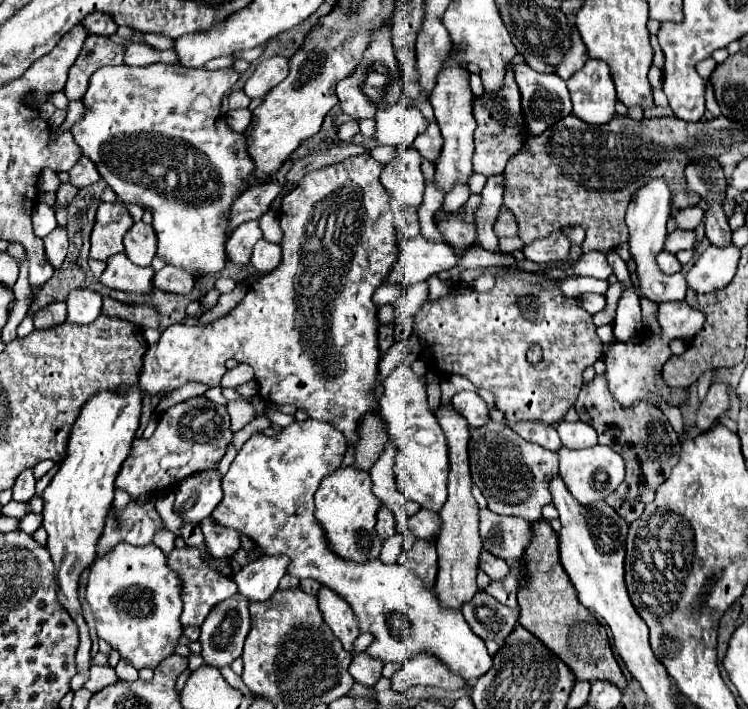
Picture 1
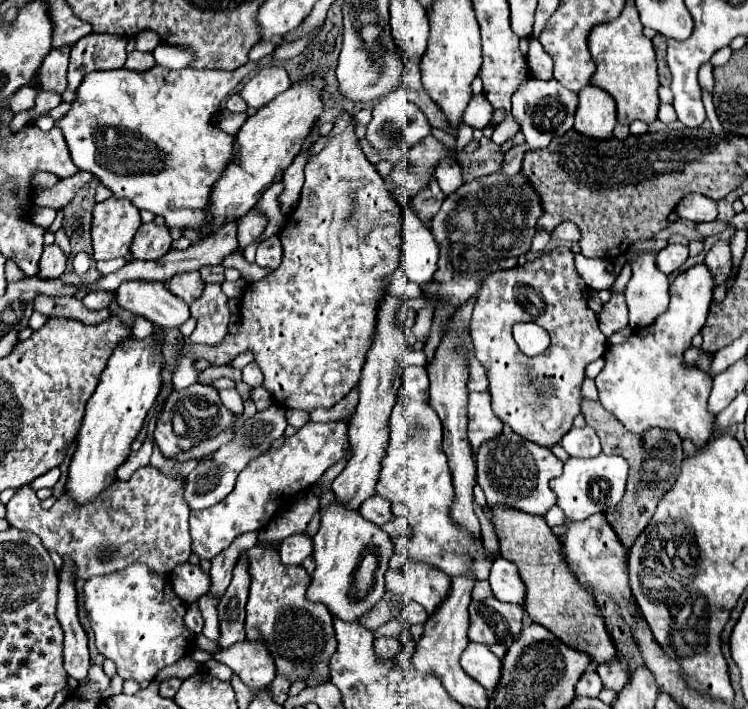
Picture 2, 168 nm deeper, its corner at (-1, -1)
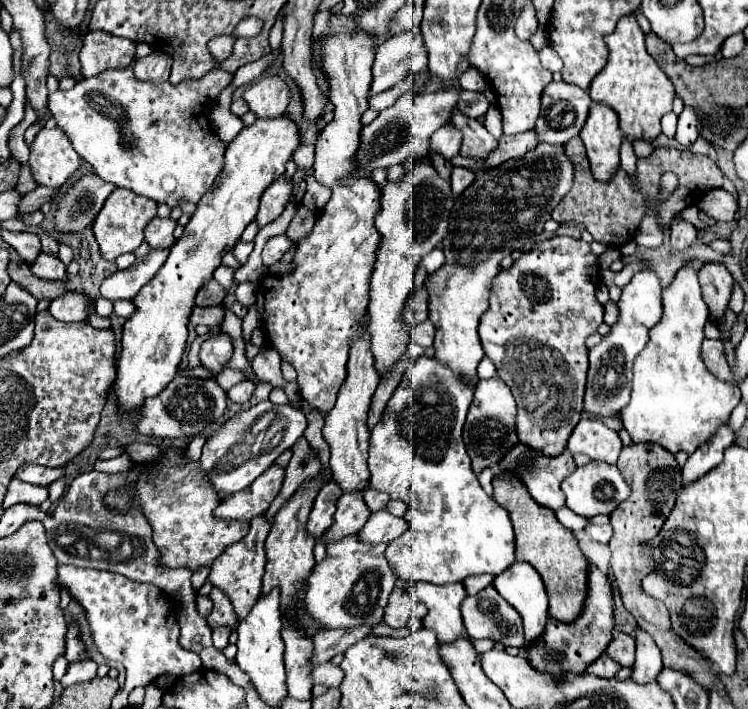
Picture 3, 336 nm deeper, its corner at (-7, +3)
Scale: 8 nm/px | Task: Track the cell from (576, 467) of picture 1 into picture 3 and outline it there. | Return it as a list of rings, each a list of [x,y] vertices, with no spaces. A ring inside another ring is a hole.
[[[592,460],[586,466],[580,466],[562,482],[562,492],[566,494],[566,506],[576,512],[578,516],[596,516],[596,514],[610,514],[612,510],[618,508],[628,496],[630,496],[630,486],[622,478],[618,466],[610,466],[606,462]]]

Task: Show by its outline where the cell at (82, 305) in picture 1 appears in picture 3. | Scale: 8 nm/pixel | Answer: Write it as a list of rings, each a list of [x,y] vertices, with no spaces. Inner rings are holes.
[[[150,250],[144,258],[136,260],[130,268],[118,270],[108,276],[100,286],[100,296],[108,300],[132,300],[166,262],[168,250]]]

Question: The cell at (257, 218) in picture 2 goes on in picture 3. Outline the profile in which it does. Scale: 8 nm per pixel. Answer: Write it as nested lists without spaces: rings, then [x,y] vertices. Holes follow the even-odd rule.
[[[282,176],[274,184],[270,184],[268,190],[260,198],[260,210],[256,214],[258,228],[262,228],[262,226],[270,224],[272,220],[276,220],[282,214],[282,210],[284,210],[290,196],[292,196],[292,184],[286,176]]]

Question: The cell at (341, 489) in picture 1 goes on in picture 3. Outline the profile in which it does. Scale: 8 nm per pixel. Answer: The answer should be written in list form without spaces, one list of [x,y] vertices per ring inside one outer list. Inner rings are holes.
[[[358,534],[326,542],[326,558],[314,566],[306,588],[306,608],[324,628],[350,628],[382,622],[396,574],[386,558],[386,544],[366,544]]]

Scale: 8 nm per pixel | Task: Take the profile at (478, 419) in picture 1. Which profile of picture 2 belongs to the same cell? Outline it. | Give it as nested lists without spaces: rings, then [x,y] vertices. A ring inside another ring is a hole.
[[[470,392],[468,402],[468,440],[472,446],[472,452],[476,454],[478,448],[488,442],[490,438],[498,436],[502,432],[502,422],[496,418],[496,414],[490,408],[490,392]]]

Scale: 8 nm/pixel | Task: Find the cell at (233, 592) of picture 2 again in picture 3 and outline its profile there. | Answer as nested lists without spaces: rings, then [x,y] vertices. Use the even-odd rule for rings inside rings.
[[[264,516],[254,518],[254,520],[250,522],[248,534],[246,534],[240,542],[230,544],[230,546],[220,554],[220,558],[214,560],[214,564],[210,566],[212,572],[210,572],[208,580],[210,580],[214,586],[222,588],[222,590],[228,594],[228,598],[230,598],[230,602],[232,602],[232,606],[234,606],[234,612],[236,612],[236,618],[238,618],[238,620],[246,618],[246,614],[252,610],[254,602],[256,602],[258,596],[260,596],[260,586],[262,586],[262,576],[264,576],[264,566],[266,566],[264,540],[266,540],[268,532],[270,532],[270,524],[266,522],[266,518],[264,518]]]

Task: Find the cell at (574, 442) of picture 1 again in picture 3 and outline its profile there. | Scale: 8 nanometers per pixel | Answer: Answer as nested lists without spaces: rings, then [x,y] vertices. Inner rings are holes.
[[[582,418],[578,422],[568,440],[568,450],[572,454],[586,454],[592,460],[604,460],[608,464],[616,464],[620,448],[622,440],[618,432],[606,428],[602,422],[594,422],[588,418]]]

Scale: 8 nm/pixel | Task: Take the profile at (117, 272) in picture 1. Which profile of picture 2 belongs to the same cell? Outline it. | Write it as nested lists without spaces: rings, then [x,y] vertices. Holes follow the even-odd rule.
[[[124,282],[118,290],[116,302],[124,308],[130,310],[134,314],[140,314],[144,318],[148,318],[154,326],[160,328],[180,328],[188,318],[190,318],[190,308],[188,304],[184,304],[178,296],[174,296],[162,282]]]

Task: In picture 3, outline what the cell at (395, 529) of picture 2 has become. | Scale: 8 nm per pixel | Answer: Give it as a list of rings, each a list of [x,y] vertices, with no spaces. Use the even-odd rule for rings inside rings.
[[[374,512],[370,514],[370,520],[366,522],[366,526],[362,528],[362,532],[358,534],[360,540],[370,542],[370,544],[378,544],[378,542],[392,542],[394,538],[398,538],[402,532],[406,530],[406,520],[392,516],[388,512]]]

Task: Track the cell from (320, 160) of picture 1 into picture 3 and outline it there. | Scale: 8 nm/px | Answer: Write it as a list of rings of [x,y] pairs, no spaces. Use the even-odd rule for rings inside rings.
[[[534,130],[524,132],[524,134],[516,134],[516,136],[502,136],[498,140],[498,148],[494,152],[490,152],[486,158],[482,160],[474,160],[474,158],[464,158],[464,156],[454,156],[450,158],[452,166],[466,166],[472,172],[484,172],[490,170],[494,166],[500,166],[502,162],[510,160],[510,158],[520,158],[524,156],[528,150],[532,150],[536,146],[536,134]]]

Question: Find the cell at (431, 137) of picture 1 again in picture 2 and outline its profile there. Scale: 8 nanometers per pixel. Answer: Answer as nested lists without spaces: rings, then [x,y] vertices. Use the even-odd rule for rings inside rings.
[[[448,156],[442,158],[436,172],[434,172],[434,176],[436,176],[436,180],[438,180],[444,194],[452,194],[454,190],[458,190],[464,184],[460,166],[450,164],[450,162],[452,162],[452,158],[448,158]]]

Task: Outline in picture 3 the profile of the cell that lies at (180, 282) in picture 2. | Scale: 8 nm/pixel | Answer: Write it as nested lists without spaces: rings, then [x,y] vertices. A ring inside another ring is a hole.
[[[210,280],[196,294],[196,306],[220,306],[222,300],[224,300],[224,288],[216,280]]]

